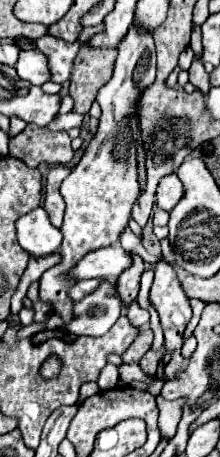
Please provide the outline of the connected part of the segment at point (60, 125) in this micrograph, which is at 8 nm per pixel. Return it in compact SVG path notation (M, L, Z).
M78 113L58 114L49 124L50 131L68 131L72 127L80 127L82 117Z

